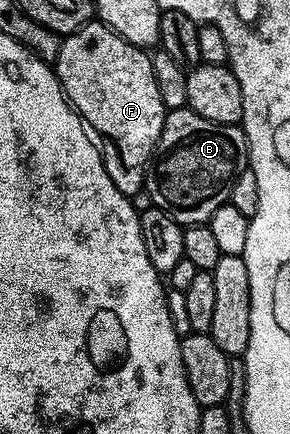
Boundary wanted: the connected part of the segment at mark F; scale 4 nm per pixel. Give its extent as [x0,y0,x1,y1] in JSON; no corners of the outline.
[56,22,168,197]

